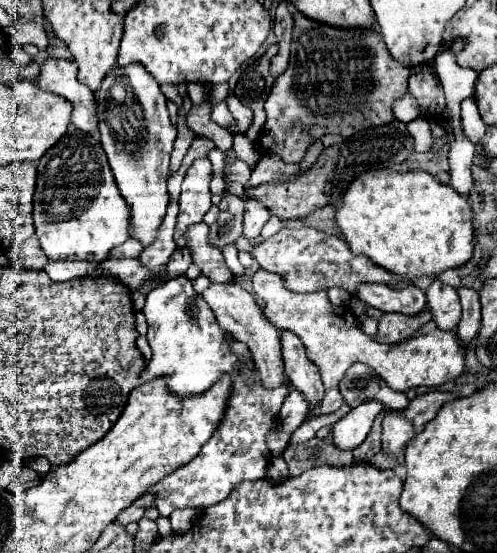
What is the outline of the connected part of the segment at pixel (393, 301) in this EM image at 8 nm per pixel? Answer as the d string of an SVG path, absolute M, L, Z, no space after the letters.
M359 283L355 295L363 303L375 309L381 309L385 313L415 315L427 307L425 293L415 285L393 289L393 287L387 287L387 283Z

